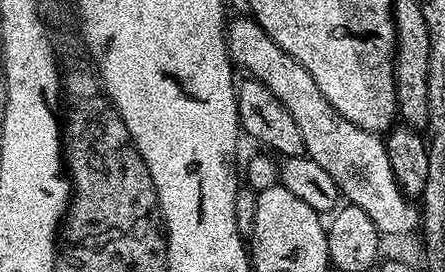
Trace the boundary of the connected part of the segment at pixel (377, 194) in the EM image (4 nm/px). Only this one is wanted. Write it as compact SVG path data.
M253 18L245 19L229 21L226 30L226 50L230 53L231 61L239 69L242 67L249 79L260 81L264 86L268 86L268 90L272 90L272 94L276 94L276 98L280 98L280 106L284 106L284 110L288 110L288 114L292 114L296 127L300 129L300 134L304 138L306 155L312 158L312 162L316 162L316 166L320 166L328 173L328 178L332 178L332 182L336 182L339 193L349 203L360 206L360 210L364 210L364 214L368 214L368 218L372 218L372 222L378 227L379 233L383 237L406 236L413 228L415 231L420 224L420 208L400 190L392 174L392 162L388 162L385 139L379 133L369 132L348 122L348 118L341 116L332 106L332 102L328 102L328 98L324 98L324 94L320 94L320 86L316 86L316 82L312 82L312 74L308 74L308 70L304 70L304 66L300 66L300 62L296 62L296 58L292 58L292 54L288 54L280 46L276 46L276 42L272 42L270 35Z

